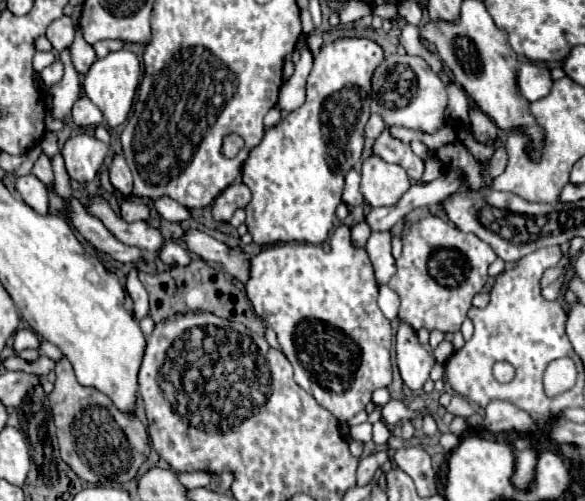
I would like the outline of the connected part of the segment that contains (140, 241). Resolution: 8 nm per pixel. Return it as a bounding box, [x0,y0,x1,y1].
[87,197,163,253]

